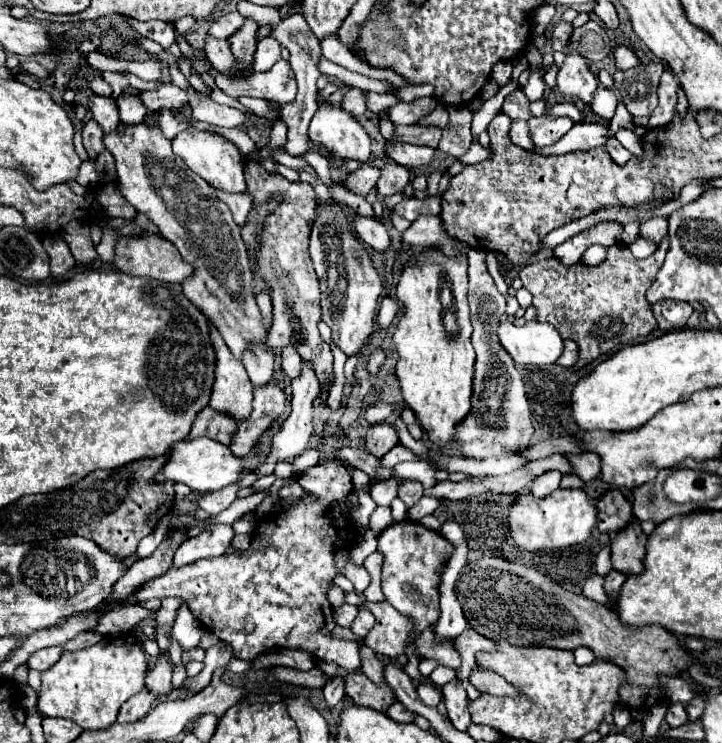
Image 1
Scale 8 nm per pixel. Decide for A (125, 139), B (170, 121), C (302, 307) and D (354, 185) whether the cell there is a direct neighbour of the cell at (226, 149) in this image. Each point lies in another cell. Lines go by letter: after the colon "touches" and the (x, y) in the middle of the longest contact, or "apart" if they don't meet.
A: touches (187, 165)
B: touches (180, 132)
C: touches (244, 176)
D: apart

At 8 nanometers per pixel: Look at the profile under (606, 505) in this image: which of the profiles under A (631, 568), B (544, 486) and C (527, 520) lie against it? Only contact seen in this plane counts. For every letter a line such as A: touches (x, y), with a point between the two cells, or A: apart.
A: touches (624, 528)
B: apart
C: touches (597, 514)

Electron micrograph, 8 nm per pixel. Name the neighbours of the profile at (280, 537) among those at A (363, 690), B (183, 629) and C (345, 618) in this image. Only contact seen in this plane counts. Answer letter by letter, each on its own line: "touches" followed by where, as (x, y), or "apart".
A: touches (351, 671)
B: touches (195, 617)
C: touches (333, 617)

